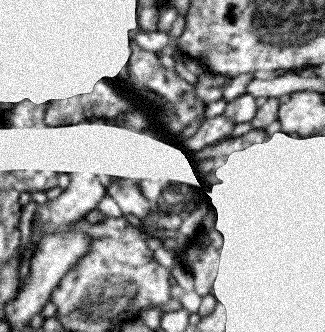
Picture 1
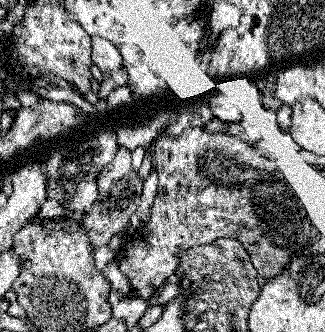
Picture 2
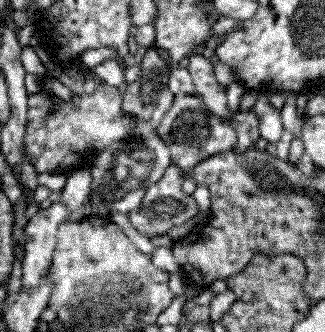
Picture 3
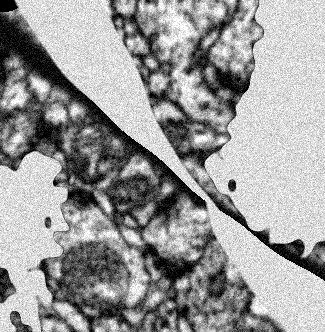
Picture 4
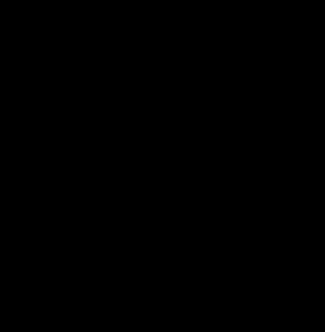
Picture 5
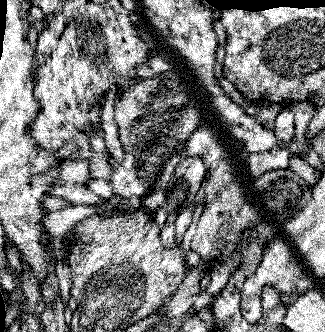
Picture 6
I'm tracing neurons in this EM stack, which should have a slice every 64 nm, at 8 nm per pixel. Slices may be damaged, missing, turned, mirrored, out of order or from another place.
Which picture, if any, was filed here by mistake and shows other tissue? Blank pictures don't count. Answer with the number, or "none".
none

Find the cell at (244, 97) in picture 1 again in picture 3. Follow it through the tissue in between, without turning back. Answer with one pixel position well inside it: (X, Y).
(270, 123)

